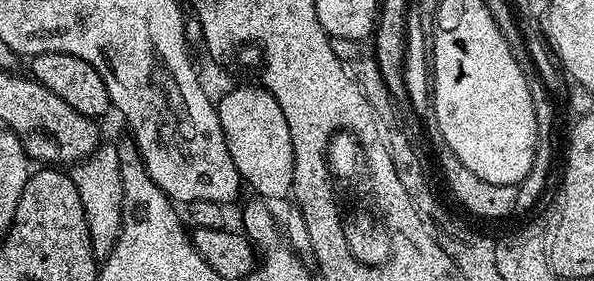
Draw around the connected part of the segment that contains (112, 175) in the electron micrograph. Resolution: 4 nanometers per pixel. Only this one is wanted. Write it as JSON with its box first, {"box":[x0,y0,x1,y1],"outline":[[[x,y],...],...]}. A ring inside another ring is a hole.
{"box":[70,144,123,259],"outline":[[[100,144],[70,170],[77,195],[81,195],[81,207],[85,211],[85,223],[89,227],[91,250],[97,259],[102,259],[113,251],[121,231],[123,218],[123,184],[121,183],[121,163],[118,144]]]}

